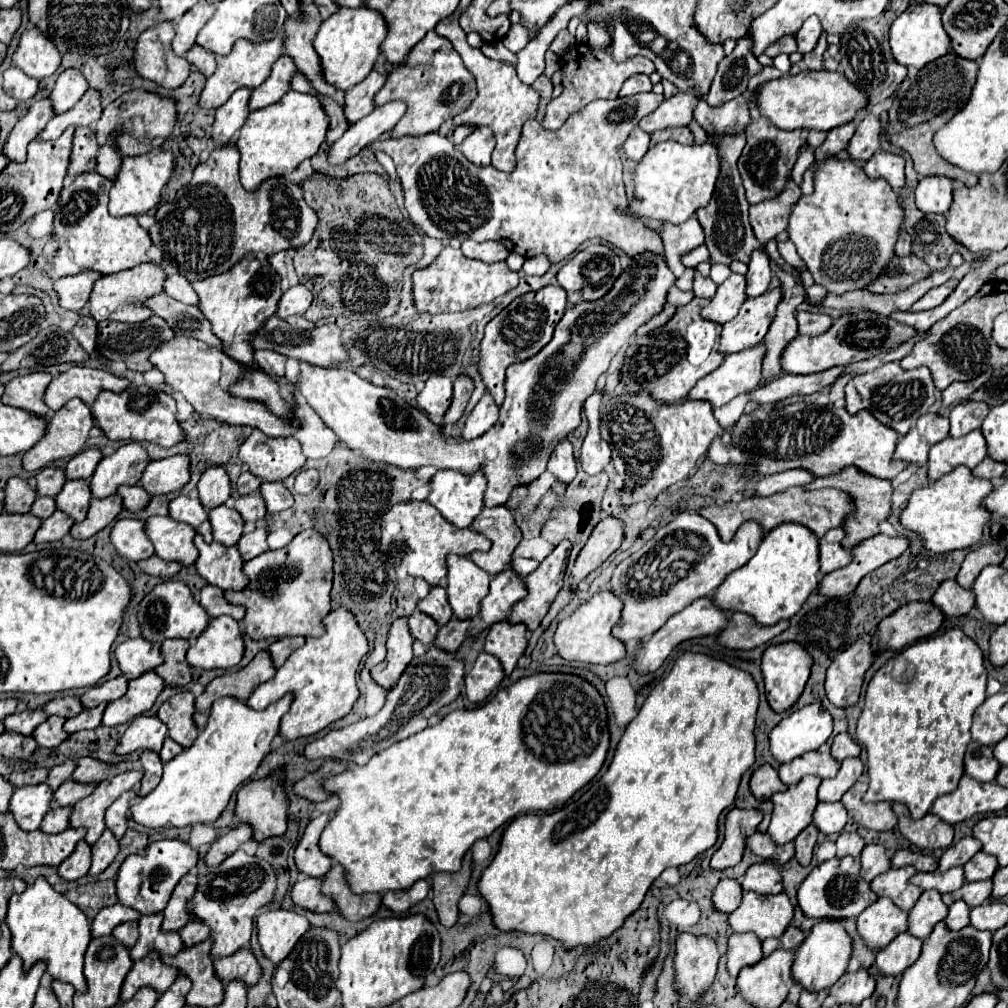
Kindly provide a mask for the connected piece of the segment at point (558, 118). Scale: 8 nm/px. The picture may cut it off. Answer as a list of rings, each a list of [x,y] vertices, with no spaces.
[[[584,43],[576,45],[574,49],[568,49],[568,53],[564,53],[560,57],[560,71],[562,71],[562,95],[556,97],[554,101],[548,103],[546,107],[546,115],[544,115],[544,121],[542,121],[542,127],[544,129],[560,129],[560,125],[576,111],[584,109],[590,101],[594,99],[616,99],[618,97],[618,91],[622,87],[622,83],[636,75],[636,73],[654,73],[654,63],[646,57],[630,57],[622,63],[616,63],[614,57],[612,57],[612,49],[606,47],[604,51],[600,49],[592,49]]]

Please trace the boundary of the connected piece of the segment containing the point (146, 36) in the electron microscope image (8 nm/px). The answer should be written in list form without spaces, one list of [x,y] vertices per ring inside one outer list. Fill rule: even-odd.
[[[160,23],[144,31],[134,49],[136,73],[166,89],[178,89],[190,75],[188,61],[176,57],[170,49],[174,37],[172,23]]]

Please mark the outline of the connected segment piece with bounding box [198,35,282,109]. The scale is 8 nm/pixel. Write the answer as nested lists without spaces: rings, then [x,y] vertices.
[[[282,35],[272,41],[264,41],[264,45],[252,45],[250,41],[236,41],[230,55],[216,59],[216,71],[212,77],[206,79],[206,85],[204,85],[200,99],[198,99],[198,105],[204,109],[218,109],[220,105],[224,105],[228,101],[228,97],[236,89],[258,87],[264,81],[264,77],[268,77],[272,63],[280,57],[280,51],[282,51]]]

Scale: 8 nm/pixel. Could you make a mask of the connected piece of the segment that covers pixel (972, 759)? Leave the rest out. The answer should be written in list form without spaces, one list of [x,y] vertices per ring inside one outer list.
[[[970,741],[968,751],[966,751],[966,759],[964,759],[966,775],[974,777],[976,781],[986,783],[986,781],[994,781],[998,769],[1000,769],[1000,763],[994,759],[992,747]]]

